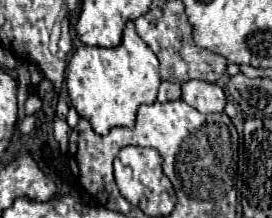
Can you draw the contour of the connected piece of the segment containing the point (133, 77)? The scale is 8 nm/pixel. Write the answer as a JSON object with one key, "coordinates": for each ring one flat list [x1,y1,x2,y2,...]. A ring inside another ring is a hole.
{"coordinates":[[133,21,127,23,123,41,115,49,81,45,67,65,67,91,75,111,87,119,95,133,105,135,111,127,133,127,135,111,143,103,155,103,161,83,155,53,135,33],[99,103,105,103,99,107]]}

